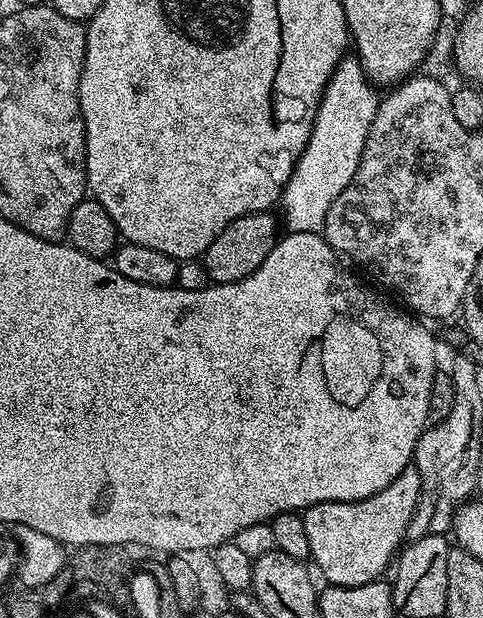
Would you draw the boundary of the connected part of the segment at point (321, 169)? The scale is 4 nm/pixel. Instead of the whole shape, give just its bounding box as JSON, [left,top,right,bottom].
[282,60,378,233]

